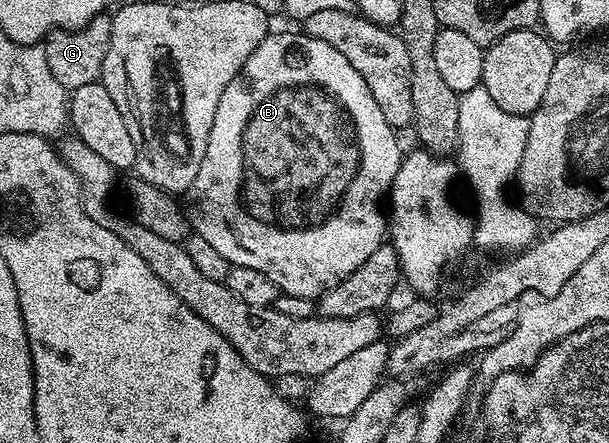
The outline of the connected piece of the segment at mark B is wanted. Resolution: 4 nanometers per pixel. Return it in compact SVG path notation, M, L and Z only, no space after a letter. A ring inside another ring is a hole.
M304 31L267 32L266 37L252 51L252 55L248 55L242 72L234 76L232 83L224 87L224 95L220 95L200 167L184 194L188 202L185 211L190 218L191 230L204 235L204 239L208 239L208 243L212 243L212 247L216 247L216 251L220 251L220 255L224 255L224 259L228 259L231 265L264 271L264 275L268 275L268 279L276 283L279 291L288 295L317 299L336 288L344 279L348 279L352 271L367 264L371 260L369 257L381 247L382 241L384 245L388 221L384 216L383 206L382 209L378 206L378 200L387 196L404 156L404 149L398 146L398 137L399 134L388 123L388 119L384 119L380 107L376 107L376 99L372 99L372 91L368 91L368 83L364 83L360 71L356 71L356 67L352 67L352 63L348 63L348 59L344 59L344 55L336 51L336 47L328 47L324 39L310 37Z

